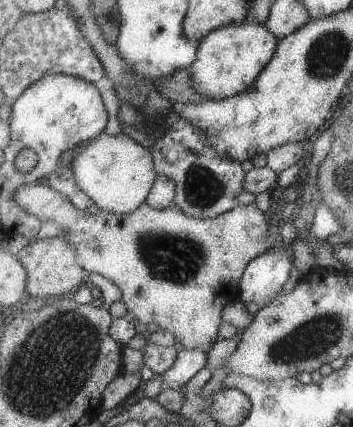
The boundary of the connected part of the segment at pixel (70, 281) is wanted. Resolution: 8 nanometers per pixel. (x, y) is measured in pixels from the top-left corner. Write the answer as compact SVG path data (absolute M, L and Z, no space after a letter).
M66 234L30 242L18 255L29 272L29 292L36 298L71 297L78 288L89 284L88 271L79 261L77 245Z

